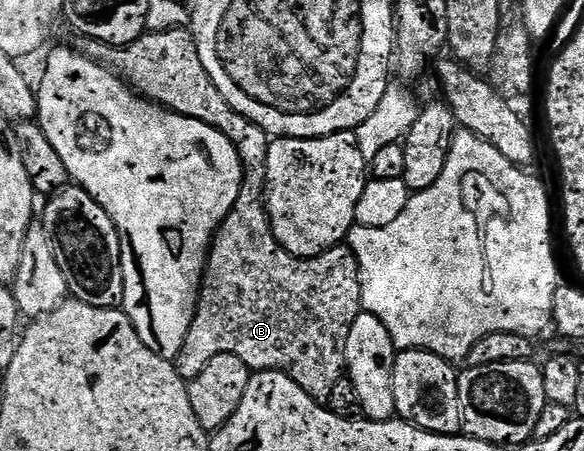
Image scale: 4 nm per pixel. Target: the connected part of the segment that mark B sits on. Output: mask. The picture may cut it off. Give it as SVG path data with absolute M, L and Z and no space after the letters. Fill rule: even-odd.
M179 26L170 31L144 33L129 47L115 50L111 54L114 56L108 60L109 66L117 74L150 102L168 111L177 111L179 115L204 121L227 135L238 148L242 162L240 197L236 197L236 205L232 205L228 217L214 232L214 241L206 257L206 269L202 273L198 309L194 312L190 332L188 337L184 337L184 345L180 345L176 360L178 376L187 381L200 377L200 369L204 369L212 357L220 357L220 353L232 353L240 357L240 361L244 361L251 372L279 371L292 377L292 381L296 381L296 385L300 385L300 389L304 389L304 393L314 399L329 400L336 381L344 378L346 346L352 321L356 321L356 317L364 310L358 262L354 252L346 245L321 251L311 259L298 259L278 244L270 228L270 216L266 214L266 162L272 146L271 140L261 127L236 113L232 105L224 101L224 93L216 89L212 77L208 77L208 69L204 69L204 61L200 61L193 34L184 30Z

